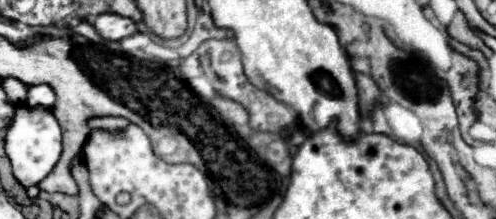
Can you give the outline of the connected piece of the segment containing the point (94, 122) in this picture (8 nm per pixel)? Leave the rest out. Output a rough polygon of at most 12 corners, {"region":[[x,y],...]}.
{"region":[[91,117],[87,121],[91,133],[97,129],[123,129],[123,117]]}

